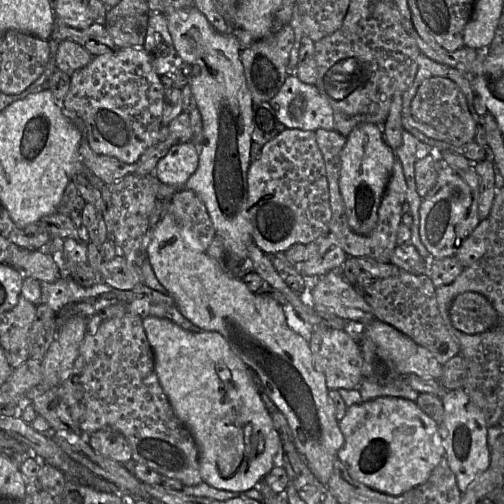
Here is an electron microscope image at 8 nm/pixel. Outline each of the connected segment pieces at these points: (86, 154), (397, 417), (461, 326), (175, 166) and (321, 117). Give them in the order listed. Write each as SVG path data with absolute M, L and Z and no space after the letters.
M86 138L81 140L78 153L84 166L106 185L135 173L138 166L137 163L127 164L115 157L95 153Z
M382 396L377 397L377 399L366 401L360 404L354 404L346 409L344 417L338 422L338 424L339 429L344 437L344 444L337 453L338 460L344 464L349 475L354 480L378 492L398 496L415 488L416 486L424 483L429 478L434 468L445 456L445 447L442 437L439 433L439 424L436 423L425 412L423 412L420 407L411 400L392 396Z
M478 292L457 295L450 306L453 326L466 334L479 334L500 324L499 316L490 301Z
M192 142L175 143L158 161L154 175L162 184L183 188L197 170L198 163L199 147Z
M288 75L278 93L269 101L278 121L286 128L316 131L334 129L334 110L314 84L305 84L295 75Z

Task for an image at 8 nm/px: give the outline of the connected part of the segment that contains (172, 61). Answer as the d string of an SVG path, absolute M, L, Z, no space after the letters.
M152 12L149 16L144 50L159 76L175 74L180 68L181 58L174 47L164 13Z

